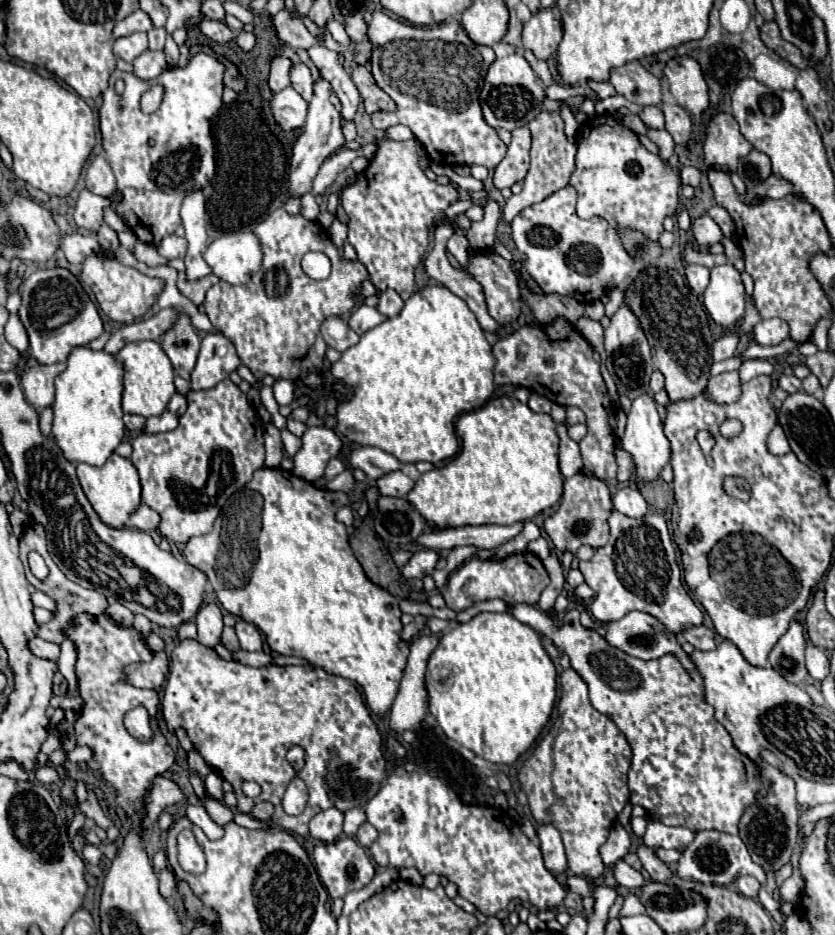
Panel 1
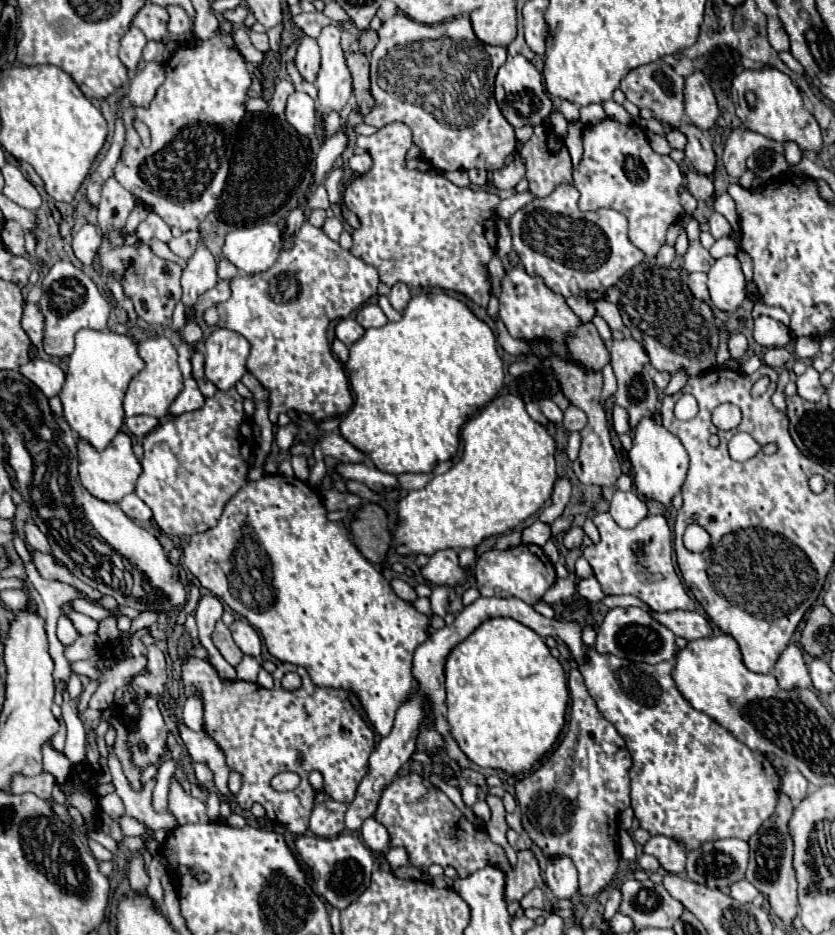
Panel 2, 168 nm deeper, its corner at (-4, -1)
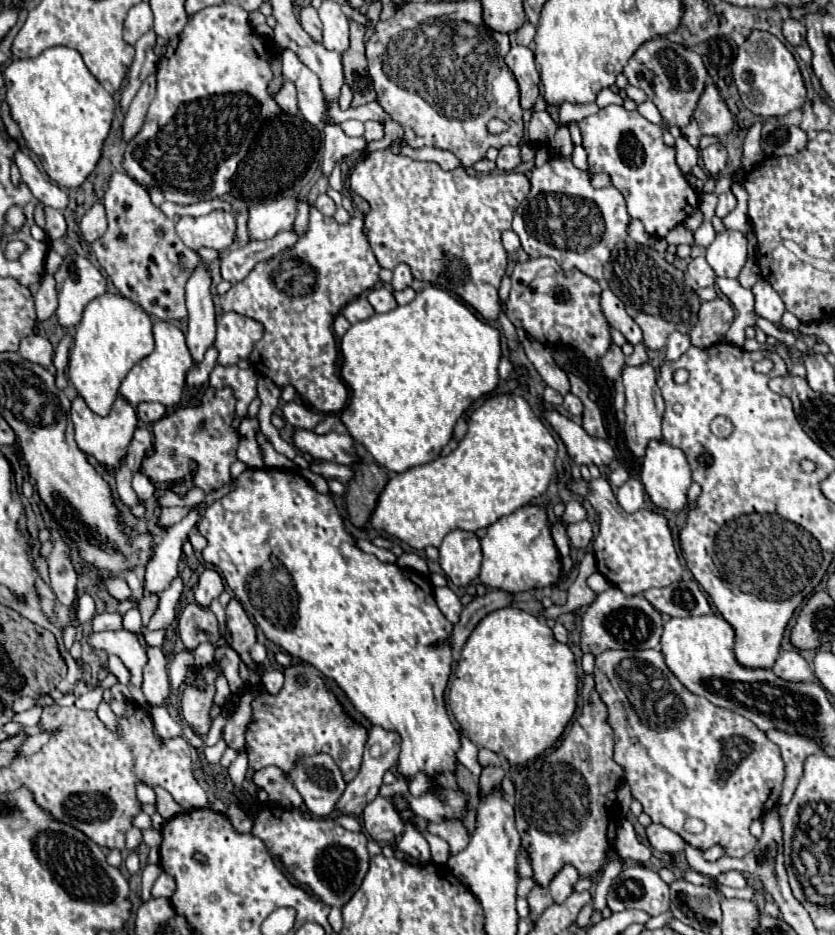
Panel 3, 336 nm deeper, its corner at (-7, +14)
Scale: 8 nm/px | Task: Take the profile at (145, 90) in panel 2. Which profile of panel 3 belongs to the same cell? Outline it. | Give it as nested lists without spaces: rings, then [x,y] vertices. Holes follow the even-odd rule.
[[[149,75],[143,81],[139,93],[135,95],[135,99],[131,101],[131,105],[127,109],[127,115],[125,115],[125,121],[123,121],[123,137],[121,137],[123,141],[133,139],[141,131],[149,103],[153,101],[153,97],[155,97],[155,75]]]

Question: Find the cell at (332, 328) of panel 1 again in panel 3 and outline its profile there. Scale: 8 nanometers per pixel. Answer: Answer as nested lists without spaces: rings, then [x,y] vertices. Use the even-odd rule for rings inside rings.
[[[365,295],[357,297],[357,299],[355,299],[355,301],[351,301],[349,305],[345,305],[345,309],[343,309],[343,315],[347,317],[347,321],[349,321],[349,323],[363,321],[363,319],[371,317],[373,313],[375,313],[375,309],[371,307],[371,303],[367,301],[367,297],[365,297]]]

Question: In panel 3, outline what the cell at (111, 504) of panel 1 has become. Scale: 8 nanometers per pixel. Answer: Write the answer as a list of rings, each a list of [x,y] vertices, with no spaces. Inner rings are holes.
[[[75,397],[73,403],[71,403],[71,417],[73,417],[73,423],[75,423],[75,441],[79,445],[79,449],[87,455],[93,455],[99,463],[105,463],[107,467],[119,467],[119,461],[125,459],[127,455],[127,445],[131,443],[131,437],[133,437],[133,431],[137,427],[137,415],[135,415],[135,409],[127,403],[125,397],[117,397],[109,415],[101,417],[97,413],[93,413],[87,403],[83,401],[83,397]]]

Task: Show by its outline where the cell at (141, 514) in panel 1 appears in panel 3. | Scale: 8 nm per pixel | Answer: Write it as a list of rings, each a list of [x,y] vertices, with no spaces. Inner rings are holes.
[[[137,471],[137,473],[133,475],[133,489],[135,489],[135,493],[137,493],[139,499],[143,499],[143,501],[153,499],[155,487],[153,487],[153,483],[151,483],[141,471]]]

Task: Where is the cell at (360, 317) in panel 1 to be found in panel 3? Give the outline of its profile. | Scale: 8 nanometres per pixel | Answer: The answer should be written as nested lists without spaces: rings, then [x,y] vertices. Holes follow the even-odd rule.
[[[377,287],[377,289],[371,289],[369,295],[367,295],[367,301],[373,305],[373,309],[377,313],[385,313],[385,311],[391,311],[397,307],[397,301],[393,297],[393,291],[385,289],[385,287]]]

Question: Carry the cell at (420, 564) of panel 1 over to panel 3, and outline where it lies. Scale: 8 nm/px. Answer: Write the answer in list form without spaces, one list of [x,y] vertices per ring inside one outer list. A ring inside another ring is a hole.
[[[455,529],[439,547],[439,565],[457,587],[465,587],[477,579],[481,561],[479,537],[471,531]]]

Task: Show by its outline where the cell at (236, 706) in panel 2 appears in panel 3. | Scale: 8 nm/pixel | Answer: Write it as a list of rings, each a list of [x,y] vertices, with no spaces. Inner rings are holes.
[[[307,663],[291,665],[283,673],[285,673],[285,685],[279,691],[279,695],[269,695],[263,689],[263,685],[251,689],[255,693],[255,701],[253,701],[253,721],[249,723],[249,729],[245,733],[249,755],[247,779],[251,779],[255,771],[267,765],[277,765],[287,775],[293,769],[295,757],[299,757],[299,753],[307,755],[329,753],[341,767],[343,777],[351,781],[361,767],[367,731],[359,723],[349,719],[349,715],[335,699],[335,695],[327,691],[321,673],[315,667]],[[299,677],[305,679],[303,685],[299,683]]]

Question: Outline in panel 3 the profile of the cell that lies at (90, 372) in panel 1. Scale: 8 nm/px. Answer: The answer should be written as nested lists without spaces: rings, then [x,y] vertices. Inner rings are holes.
[[[105,293],[87,305],[81,323],[77,325],[75,343],[69,355],[69,379],[91,411],[99,415],[111,411],[123,377],[155,349],[151,327],[151,317],[135,301],[123,295]]]

